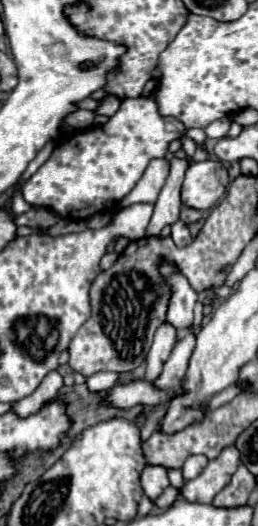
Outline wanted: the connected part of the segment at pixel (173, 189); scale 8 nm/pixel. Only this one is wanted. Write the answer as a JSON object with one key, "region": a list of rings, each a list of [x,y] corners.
{"region":[[[188,158],[170,160],[170,166],[172,166],[170,176],[168,176],[168,180],[166,180],[156,204],[154,204],[154,214],[148,224],[148,232],[146,232],[148,236],[158,236],[164,226],[172,226],[174,222],[178,222],[180,210],[182,210],[180,188],[182,188],[182,180],[184,180],[188,164],[190,164]]]}

